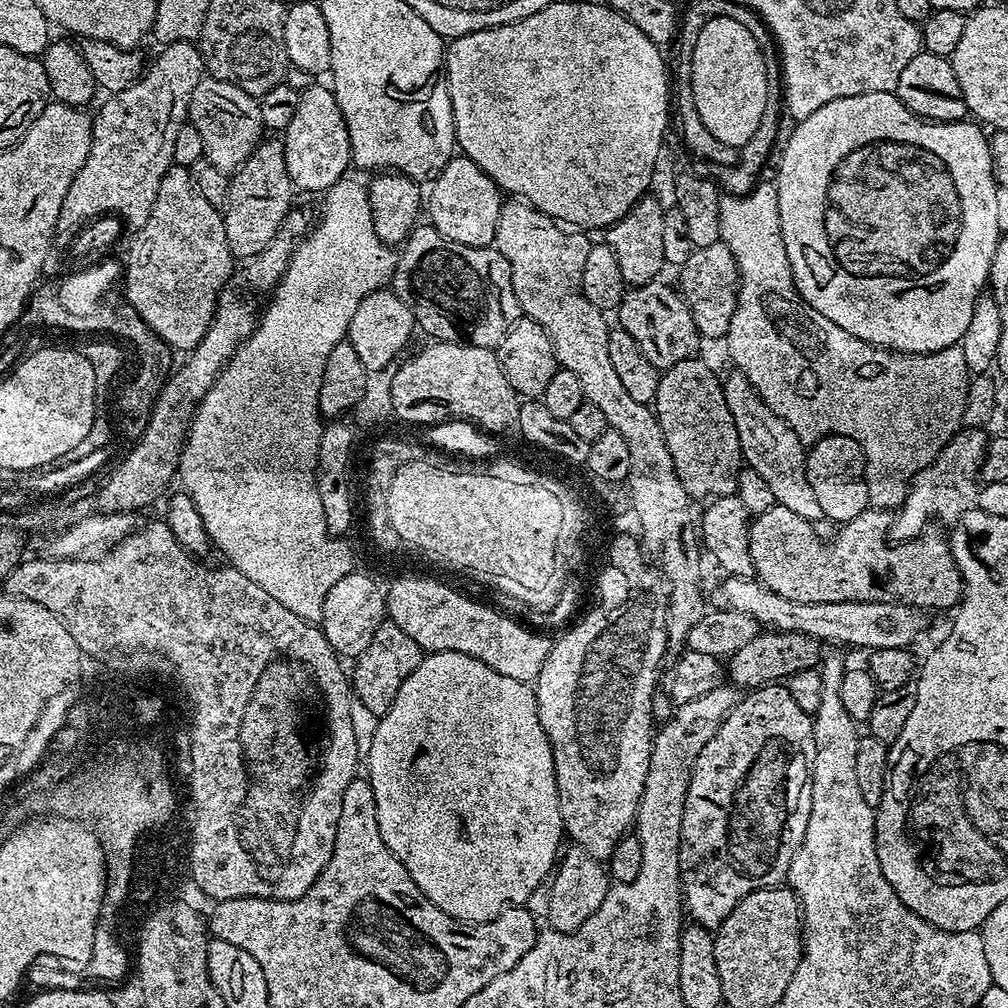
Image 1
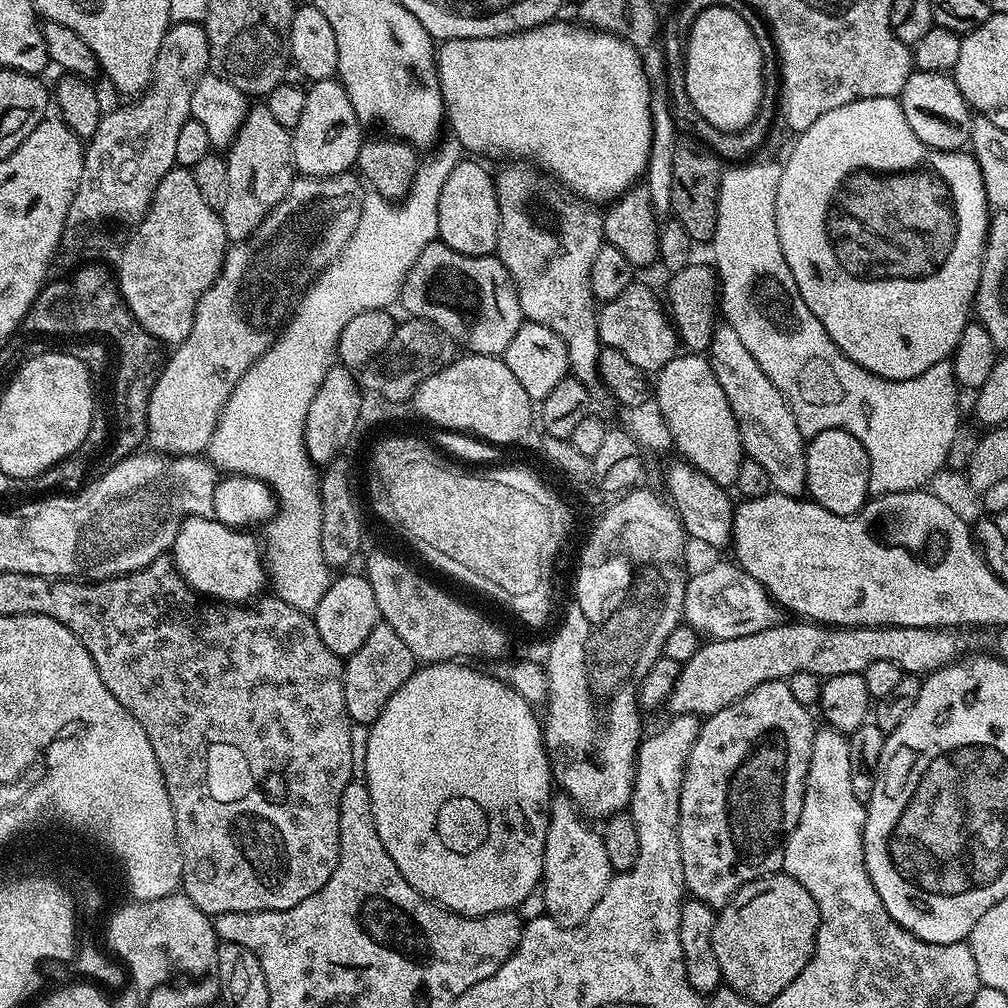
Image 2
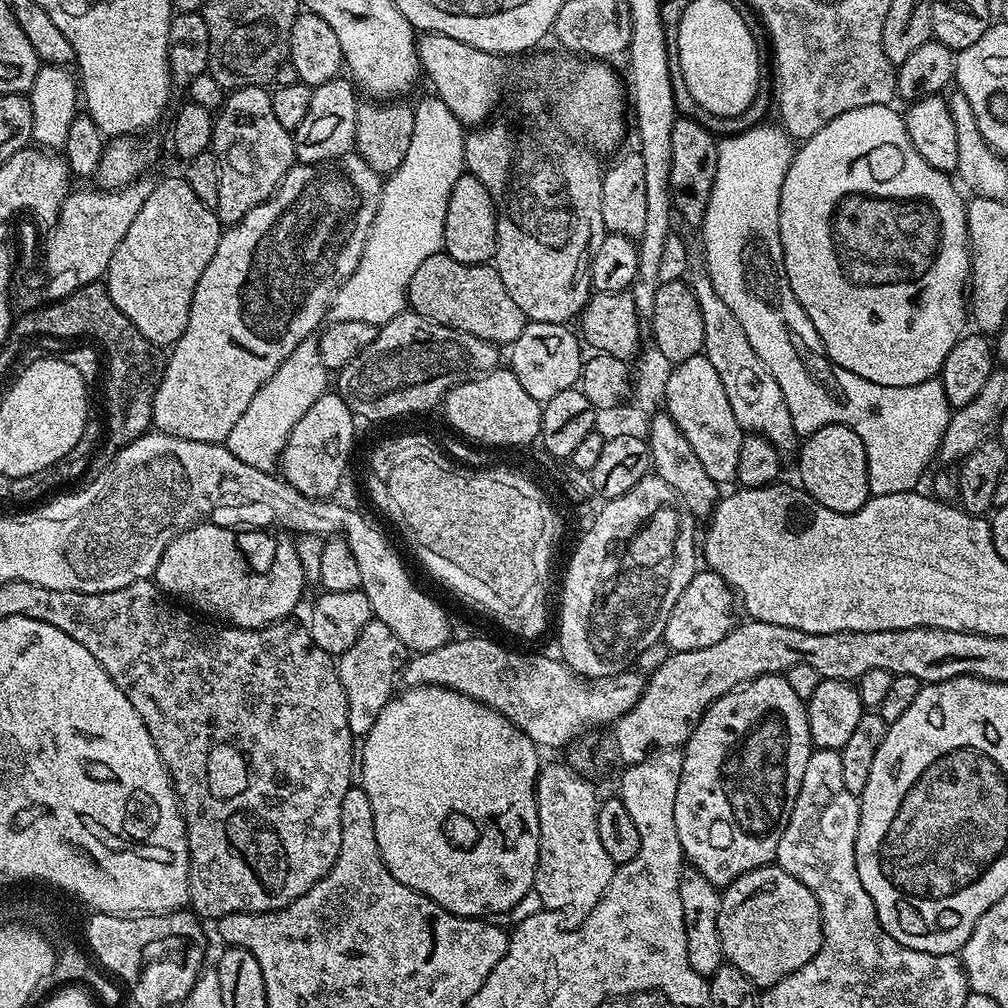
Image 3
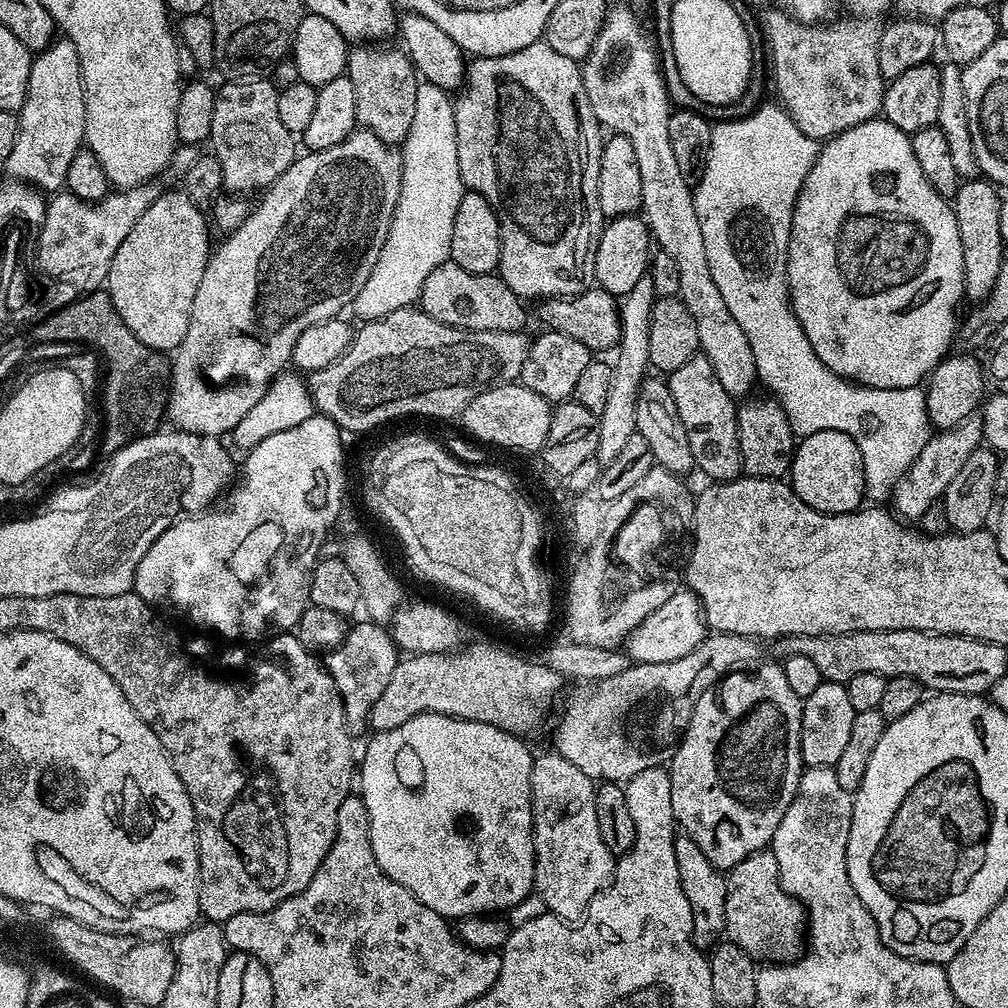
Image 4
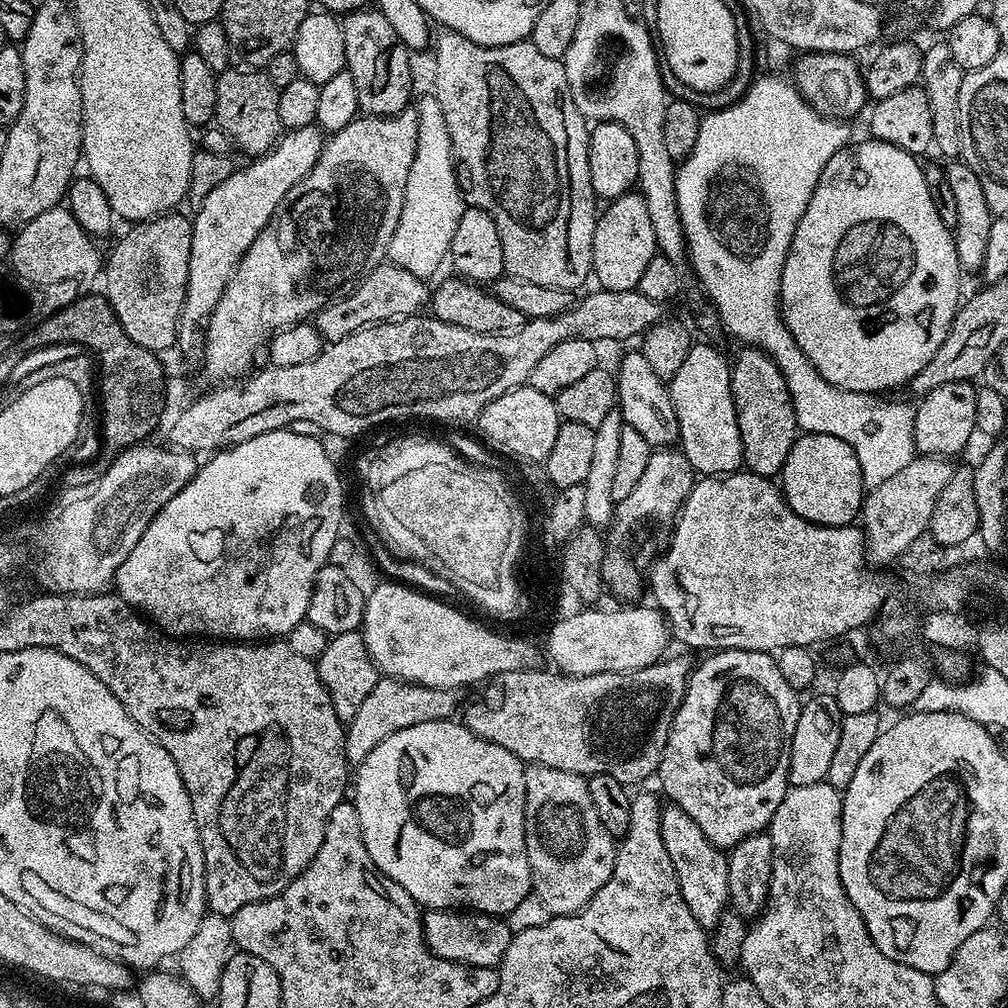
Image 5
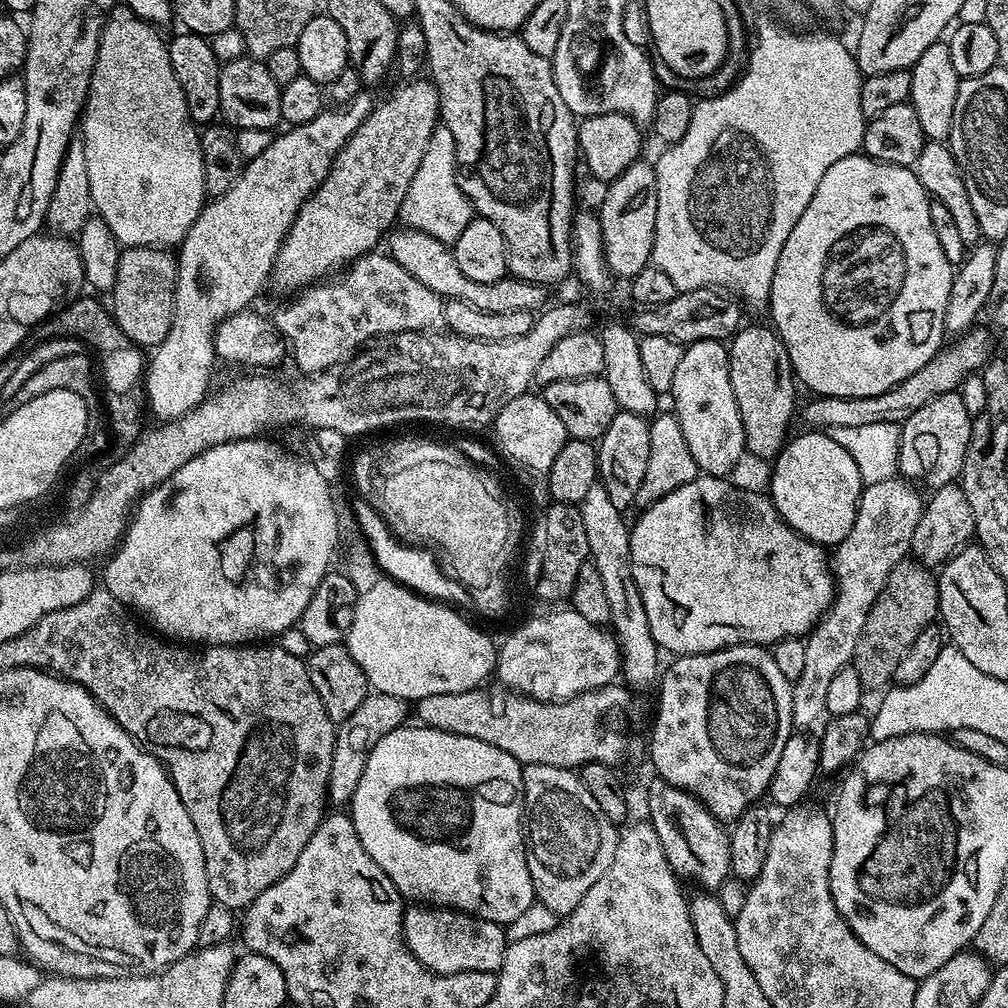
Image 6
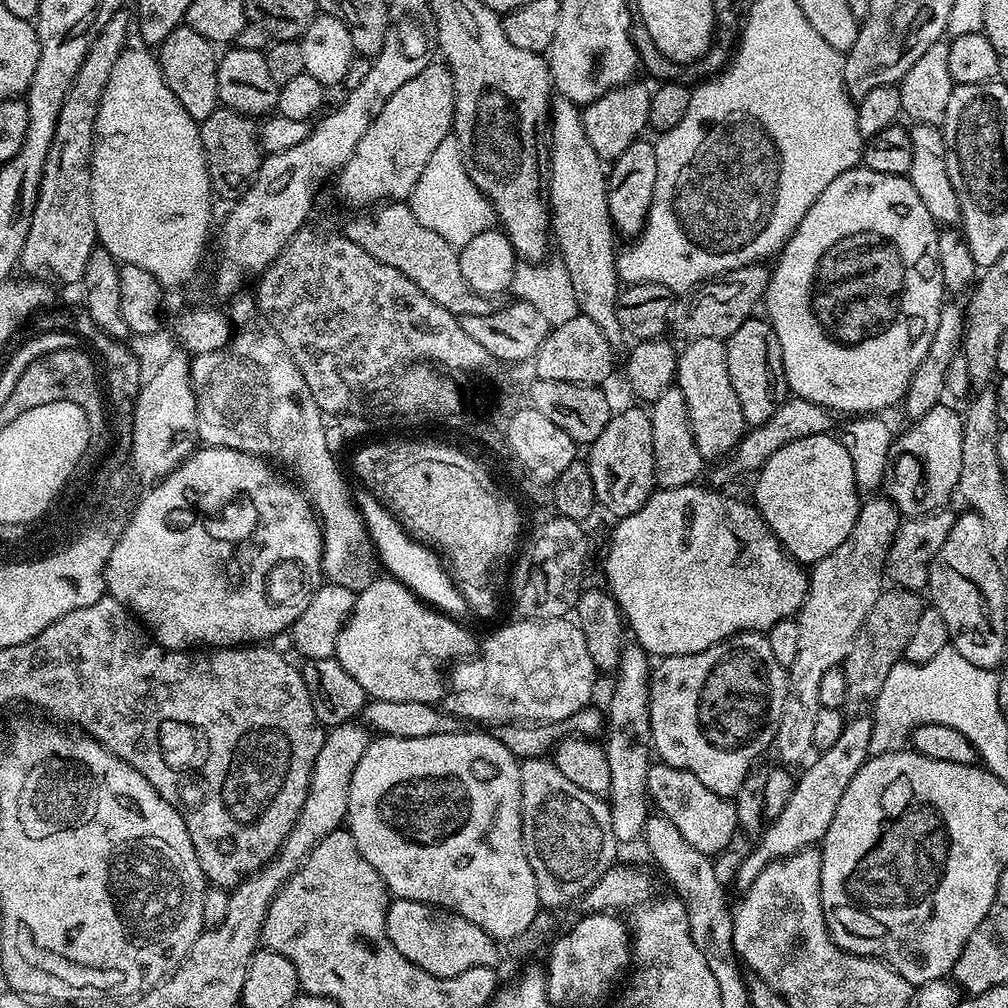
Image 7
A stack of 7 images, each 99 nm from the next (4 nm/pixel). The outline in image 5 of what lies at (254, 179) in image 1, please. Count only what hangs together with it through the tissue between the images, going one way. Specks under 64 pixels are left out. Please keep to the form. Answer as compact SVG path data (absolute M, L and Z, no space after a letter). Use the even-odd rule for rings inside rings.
M232 66L224 71L216 77L218 102L215 123L248 158L259 158L265 152L272 151L282 135L278 118L280 89L274 86L274 82L270 82L268 73L264 70L245 70L240 66Z

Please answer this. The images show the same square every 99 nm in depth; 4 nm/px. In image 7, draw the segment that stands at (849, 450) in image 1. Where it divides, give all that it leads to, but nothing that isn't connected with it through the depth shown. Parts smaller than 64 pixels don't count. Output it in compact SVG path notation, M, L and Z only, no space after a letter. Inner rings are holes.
M835 435L799 438L782 446L761 465L756 477L756 509L799 564L817 564L838 550L846 542L846 534L854 530L862 496L856 487L854 462Z

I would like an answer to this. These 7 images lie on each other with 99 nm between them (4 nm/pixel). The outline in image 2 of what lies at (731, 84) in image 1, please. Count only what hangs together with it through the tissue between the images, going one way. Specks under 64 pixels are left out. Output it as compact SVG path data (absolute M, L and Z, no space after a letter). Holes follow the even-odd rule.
M702 10L698 14L696 32L688 32L688 45L685 50L685 82L686 93L698 115L716 126L722 132L736 132L742 130L760 113L754 105L754 98L760 96L760 68L756 65L756 55L752 44L752 32L744 29L744 23L718 10Z

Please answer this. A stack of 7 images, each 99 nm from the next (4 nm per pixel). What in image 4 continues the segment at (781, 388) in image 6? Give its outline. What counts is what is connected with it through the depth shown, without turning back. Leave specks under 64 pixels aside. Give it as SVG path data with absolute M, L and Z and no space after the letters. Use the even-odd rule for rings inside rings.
M745 399L736 410L736 429L743 475L757 476L763 480L784 480L792 470L792 453L796 450L797 437L776 399L752 399Z

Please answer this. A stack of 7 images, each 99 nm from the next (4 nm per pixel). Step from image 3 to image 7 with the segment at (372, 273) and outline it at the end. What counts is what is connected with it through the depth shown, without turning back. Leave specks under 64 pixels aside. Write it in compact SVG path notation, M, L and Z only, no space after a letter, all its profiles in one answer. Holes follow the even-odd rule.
M452 134L438 142L434 154L430 154L430 162L426 162L426 170L422 170L422 178L418 178L412 191L410 207L422 226L430 226L434 234L440 235L457 250L464 248L474 234L482 234L494 224L492 203L484 197L482 190L478 190L478 186L474 186L474 182L470 182L460 144Z

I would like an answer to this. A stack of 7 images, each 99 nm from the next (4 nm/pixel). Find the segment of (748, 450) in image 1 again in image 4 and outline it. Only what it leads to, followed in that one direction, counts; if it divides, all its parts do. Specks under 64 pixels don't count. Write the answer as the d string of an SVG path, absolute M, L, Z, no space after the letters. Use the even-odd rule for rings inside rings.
M607 9L598 38L590 54L582 61L582 71L586 98L600 125L609 133L630 138L634 146L638 170L642 174L642 215L655 247L670 254L678 265L678 298L686 310L690 310L690 318L694 318L699 351L708 359L710 366L714 366L714 374L718 374L718 382L722 382L726 394L734 398L747 397L751 393L748 391L758 384L754 350L750 350L750 342L742 326L738 326L734 314L726 310L726 302L714 282L714 274L710 274L706 242L702 242L702 226L698 223L698 210L694 210L694 192L689 177L678 170L678 161L674 159L674 150L670 146L670 103L658 63L658 52L649 37L648 40L644 37L630 9Z

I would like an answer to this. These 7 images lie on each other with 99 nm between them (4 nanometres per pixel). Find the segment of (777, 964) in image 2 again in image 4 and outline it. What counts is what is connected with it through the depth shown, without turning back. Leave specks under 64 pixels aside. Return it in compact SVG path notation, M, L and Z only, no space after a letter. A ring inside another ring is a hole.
M771 850L750 854L738 866L727 869L726 894L727 939L750 954L757 962L782 964L799 960L806 948L806 913L799 900L792 899L780 881L778 858Z

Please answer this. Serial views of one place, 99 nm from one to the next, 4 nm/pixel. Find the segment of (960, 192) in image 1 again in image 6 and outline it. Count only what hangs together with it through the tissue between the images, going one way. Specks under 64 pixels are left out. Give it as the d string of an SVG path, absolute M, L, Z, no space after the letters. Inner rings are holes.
M857 154L838 158L826 174L822 174L822 182L818 182L818 190L814 190L814 198L810 198L810 206L802 210L802 218L798 218L798 226L790 230L790 238L786 238L786 246L782 246L782 254L778 254L778 266L772 279L772 289L767 307L772 308L771 327L776 329L786 346L786 354L792 363L793 373L801 385L809 388L810 393L819 396L844 396L862 398L870 394L882 394L898 382L910 378L914 370L922 370L930 358L941 351L940 344L946 339L944 315L946 314L946 298L950 294L950 286L954 275L954 265L942 254L942 246L938 246L938 234L934 234L934 226L930 222L930 197L925 192L922 182L911 167L903 168L897 164L887 164L881 160Z

